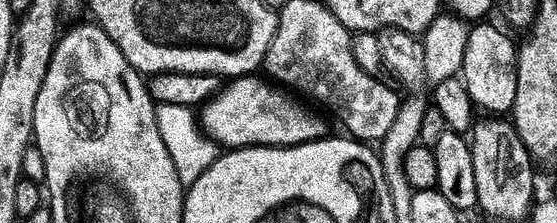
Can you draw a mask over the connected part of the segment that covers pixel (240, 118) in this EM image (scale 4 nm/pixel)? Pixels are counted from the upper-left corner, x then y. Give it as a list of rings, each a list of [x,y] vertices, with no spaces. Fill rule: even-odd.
[[[248,76],[228,81],[227,86],[207,107],[201,110],[201,125],[205,133],[220,147],[231,150],[242,150],[252,146],[304,146],[306,142],[318,142],[320,138],[328,137],[327,126],[315,114],[310,114],[295,98],[290,98],[286,89],[262,82],[259,76]]]

